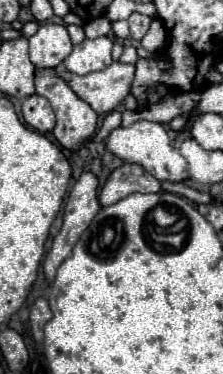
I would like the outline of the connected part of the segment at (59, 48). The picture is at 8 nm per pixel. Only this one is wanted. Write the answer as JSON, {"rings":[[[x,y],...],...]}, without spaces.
{"rings":[[[45,23],[39,31],[29,37],[29,57],[39,69],[55,69],[71,53],[71,39],[65,25]]]}

